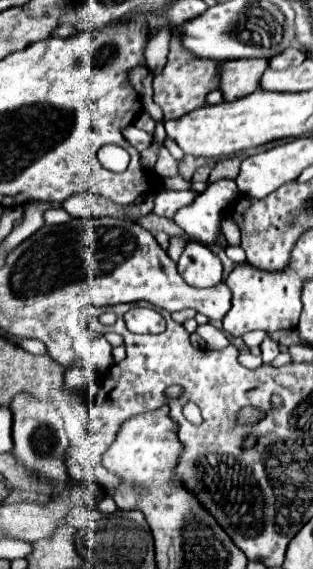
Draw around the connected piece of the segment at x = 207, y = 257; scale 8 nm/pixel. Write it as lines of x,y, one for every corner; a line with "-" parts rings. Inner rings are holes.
190,241
178,261
178,273
194,287
214,287
222,281
222,263
210,247

